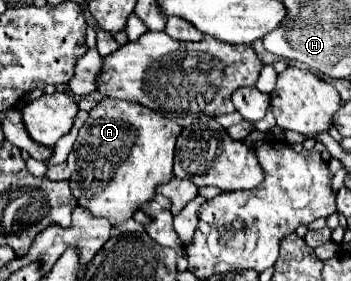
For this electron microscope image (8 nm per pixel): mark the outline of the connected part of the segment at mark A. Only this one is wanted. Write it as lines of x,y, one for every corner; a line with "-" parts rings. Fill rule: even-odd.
103,98
101,102
97,102
97,106
89,110
89,118
79,130
79,136
67,158
67,168
71,170
69,184
77,200
77,206
87,208
93,216
107,218
113,228
133,218
133,214
141,210
143,204
149,204
155,198
157,188
173,178
173,150
179,134
179,124
163,118
161,114
137,102
123,102
111,98

